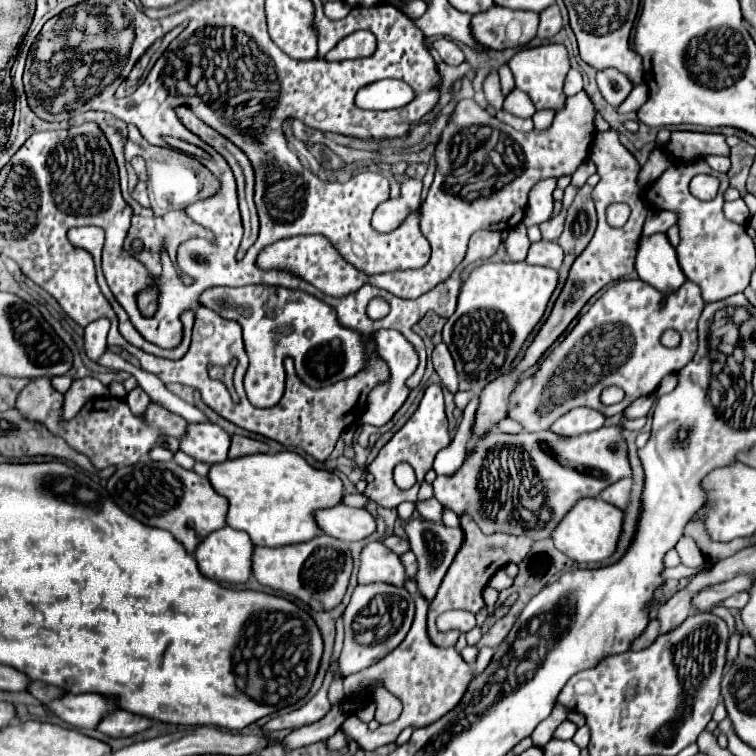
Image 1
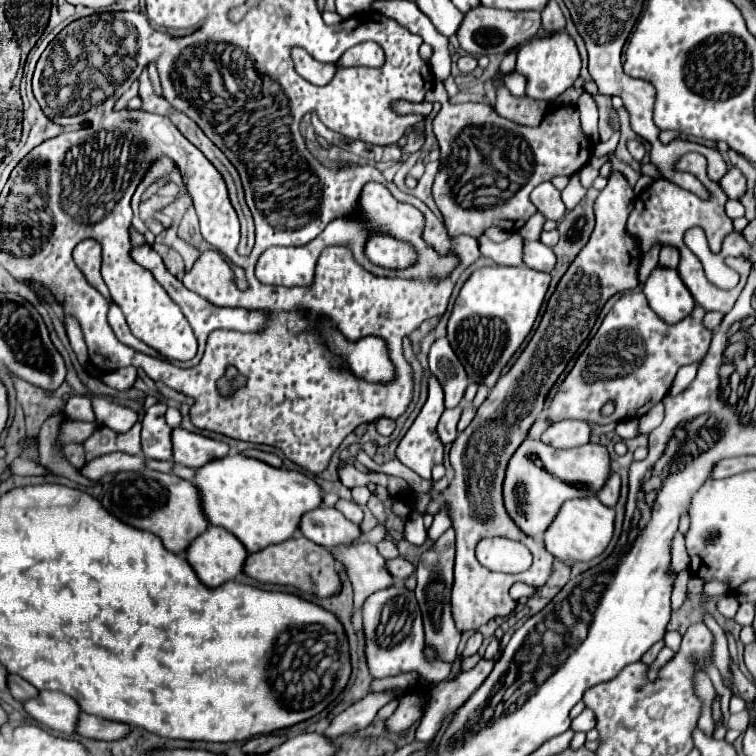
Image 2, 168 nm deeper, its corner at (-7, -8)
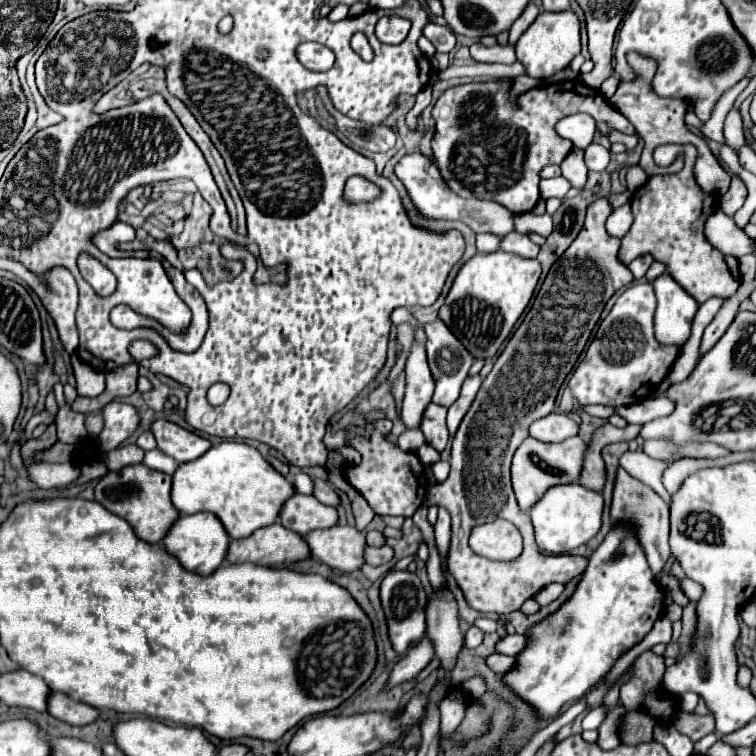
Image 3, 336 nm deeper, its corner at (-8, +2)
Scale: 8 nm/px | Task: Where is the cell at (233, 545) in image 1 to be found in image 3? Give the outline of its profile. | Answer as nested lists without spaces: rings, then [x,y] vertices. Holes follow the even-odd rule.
[[[204,512],[204,514],[180,516],[180,520],[168,530],[162,544],[170,554],[174,554],[180,560],[180,564],[186,570],[196,572],[200,576],[210,576],[226,560],[230,538],[228,534],[224,534],[224,528],[220,526],[220,522],[216,522],[216,516]]]

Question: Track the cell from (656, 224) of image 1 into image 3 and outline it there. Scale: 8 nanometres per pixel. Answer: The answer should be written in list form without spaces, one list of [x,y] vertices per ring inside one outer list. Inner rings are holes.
[[[642,254],[640,258],[636,258],[636,260],[632,260],[630,264],[628,264],[628,268],[632,270],[632,274],[634,274],[634,278],[636,280],[640,280],[640,278],[644,278],[644,274],[646,274],[646,270],[650,268],[650,264],[652,264],[652,254]]]

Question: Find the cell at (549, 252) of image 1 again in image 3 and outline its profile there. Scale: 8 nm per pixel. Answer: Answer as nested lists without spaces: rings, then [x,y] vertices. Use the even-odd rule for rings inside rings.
[[[510,232],[502,238],[500,244],[502,252],[510,252],[510,254],[518,254],[522,258],[536,258],[540,252],[540,246],[534,244],[530,240],[528,234],[520,234],[520,232]]]

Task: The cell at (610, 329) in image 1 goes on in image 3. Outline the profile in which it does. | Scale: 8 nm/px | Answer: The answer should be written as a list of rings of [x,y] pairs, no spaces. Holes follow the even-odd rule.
[[[638,282],[620,294],[608,316],[600,322],[584,360],[568,380],[568,388],[580,404],[630,406],[658,390],[678,354],[678,346],[664,346],[656,340],[652,284]]]

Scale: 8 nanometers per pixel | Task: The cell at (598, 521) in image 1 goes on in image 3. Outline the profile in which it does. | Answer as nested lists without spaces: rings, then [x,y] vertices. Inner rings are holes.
[[[580,484],[552,486],[530,512],[540,550],[548,554],[564,554],[586,544],[600,532],[602,512],[604,512],[602,494],[588,490]]]

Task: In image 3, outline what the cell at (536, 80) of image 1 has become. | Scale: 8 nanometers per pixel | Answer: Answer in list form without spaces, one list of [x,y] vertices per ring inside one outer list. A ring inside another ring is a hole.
[[[572,10],[564,12],[540,12],[532,26],[516,42],[518,62],[526,68],[526,74],[536,80],[548,80],[554,74],[570,66],[574,56],[580,54],[580,24]]]

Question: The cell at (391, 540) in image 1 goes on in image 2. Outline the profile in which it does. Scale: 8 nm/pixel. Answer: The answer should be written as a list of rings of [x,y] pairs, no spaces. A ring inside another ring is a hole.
[[[381,540],[381,542],[377,544],[377,550],[379,550],[379,554],[381,554],[385,560],[399,556],[397,546],[395,546],[395,542],[391,542],[391,540]]]

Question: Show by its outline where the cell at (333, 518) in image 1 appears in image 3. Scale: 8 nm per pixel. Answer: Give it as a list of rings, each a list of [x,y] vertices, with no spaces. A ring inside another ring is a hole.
[[[296,494],[286,500],[280,512],[280,524],[288,530],[306,536],[312,530],[326,530],[338,524],[338,512],[332,506],[318,502],[314,496]]]

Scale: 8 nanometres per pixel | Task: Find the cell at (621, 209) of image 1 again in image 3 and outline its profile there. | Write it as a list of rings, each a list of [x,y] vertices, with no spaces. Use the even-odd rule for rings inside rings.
[[[684,146],[686,164],[678,174],[650,176],[648,182],[632,196],[634,224],[622,238],[620,260],[630,264],[634,258],[650,252],[654,260],[666,264],[666,272],[690,294],[698,304],[712,296],[732,296],[740,288],[738,260],[720,254],[708,238],[704,238],[706,218],[720,206],[716,194],[706,194],[696,186],[692,166],[696,162],[696,146]]]

